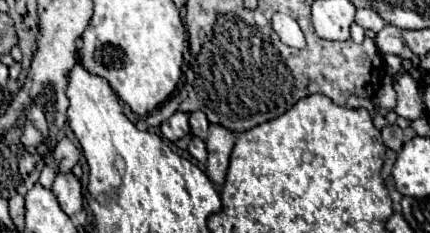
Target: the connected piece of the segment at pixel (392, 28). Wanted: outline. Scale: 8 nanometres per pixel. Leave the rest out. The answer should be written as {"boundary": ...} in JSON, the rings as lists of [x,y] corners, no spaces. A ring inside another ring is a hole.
{"boundary":[[[388,23],[380,33],[376,33],[376,47],[382,53],[402,55],[406,51],[406,45],[402,41],[402,29],[398,29],[396,25]]]}

